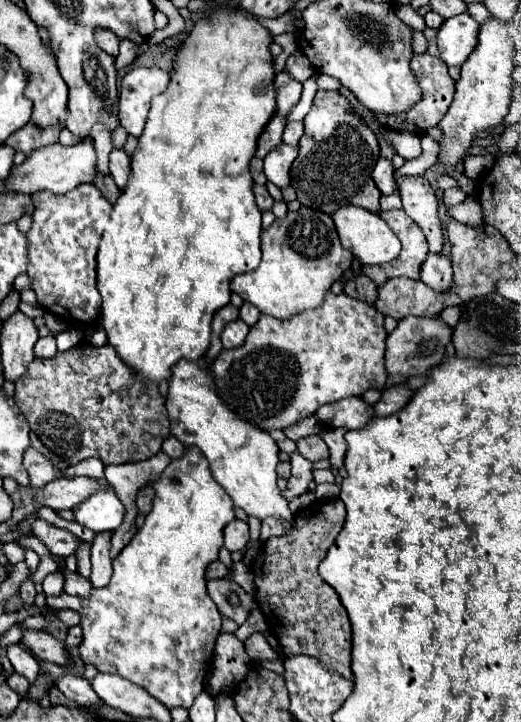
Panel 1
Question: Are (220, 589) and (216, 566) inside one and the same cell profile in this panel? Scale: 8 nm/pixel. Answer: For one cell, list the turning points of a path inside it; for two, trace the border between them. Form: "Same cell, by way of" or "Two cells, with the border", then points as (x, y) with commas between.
Two cells, with the border (207, 581), (227, 578)

